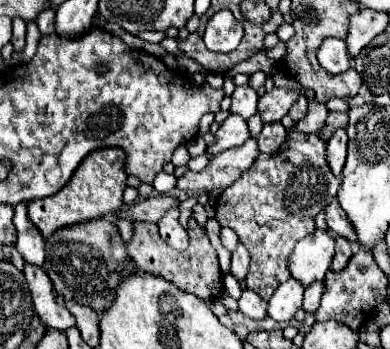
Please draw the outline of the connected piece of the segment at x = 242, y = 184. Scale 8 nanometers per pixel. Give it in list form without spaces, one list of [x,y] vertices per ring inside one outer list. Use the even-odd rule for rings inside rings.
[[[291,127],[287,131],[287,149],[281,151],[281,155],[269,157],[261,153],[253,167],[217,199],[217,221],[221,227],[233,229],[251,255],[245,285],[265,301],[291,277],[287,257],[295,243],[315,231],[315,215],[337,197],[339,179],[327,165],[325,147],[327,145],[317,135],[301,135]]]

